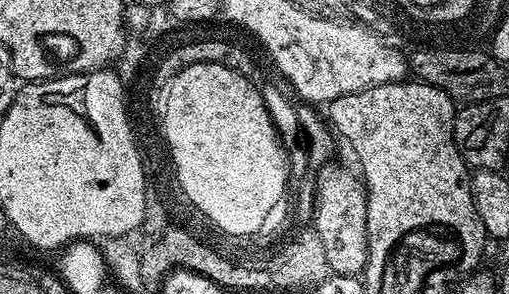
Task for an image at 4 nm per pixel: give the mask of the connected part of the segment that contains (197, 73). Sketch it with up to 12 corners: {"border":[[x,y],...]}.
{"border":[[244,75],[175,82],[170,144],[194,201],[250,232],[282,192],[284,147]]}

